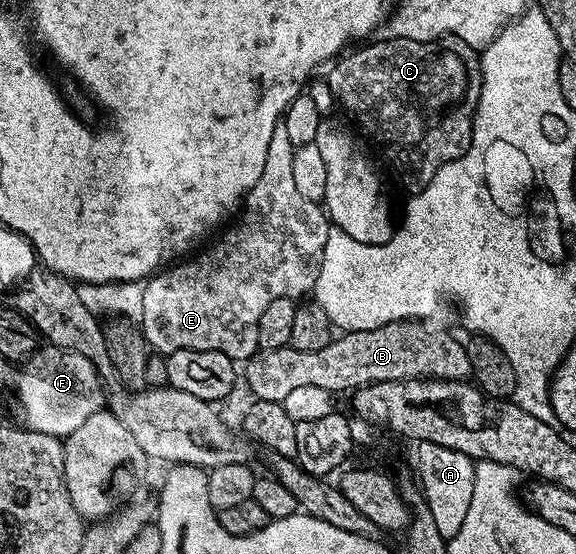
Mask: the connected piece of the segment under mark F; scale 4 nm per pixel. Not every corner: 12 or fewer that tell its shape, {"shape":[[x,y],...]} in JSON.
{"shape":[[47,344],[22,363],[22,425],[66,440],[105,406],[104,379]]}

